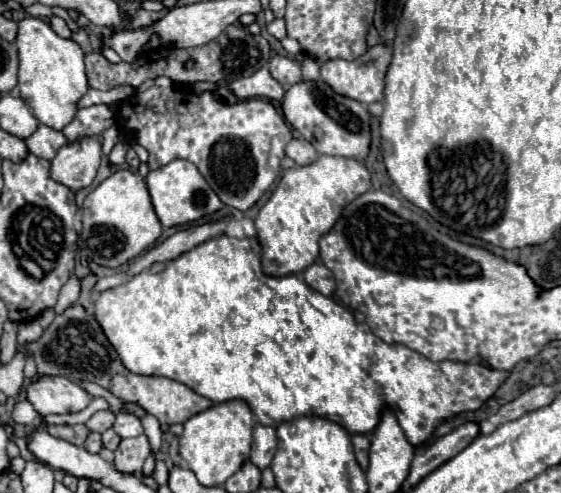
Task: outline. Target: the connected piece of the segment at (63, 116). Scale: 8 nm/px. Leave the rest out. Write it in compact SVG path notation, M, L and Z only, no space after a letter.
M25 18L19 22L17 34L19 50L19 94L31 108L33 116L53 128L63 130L77 114L77 102L87 94L89 84L83 66L83 50L69 38L59 38L49 24L39 18Z

